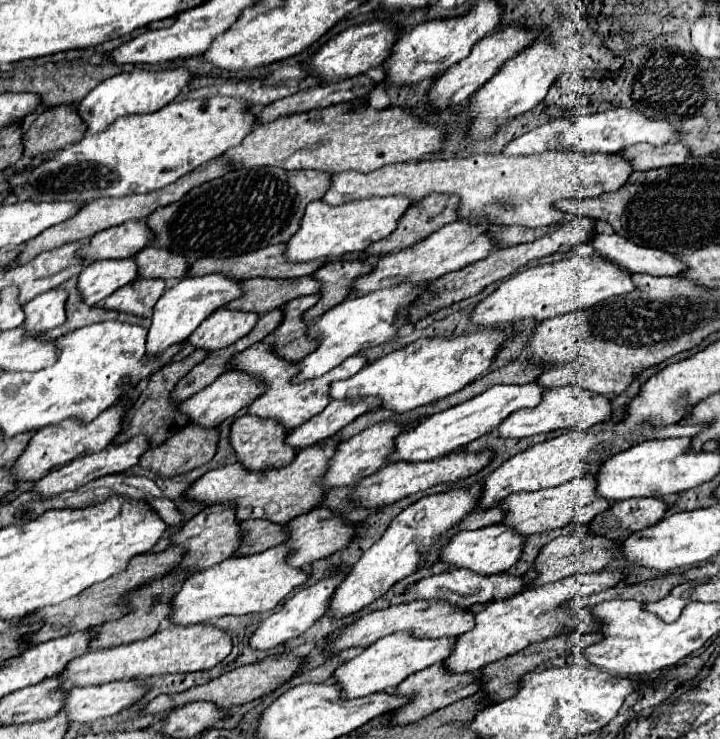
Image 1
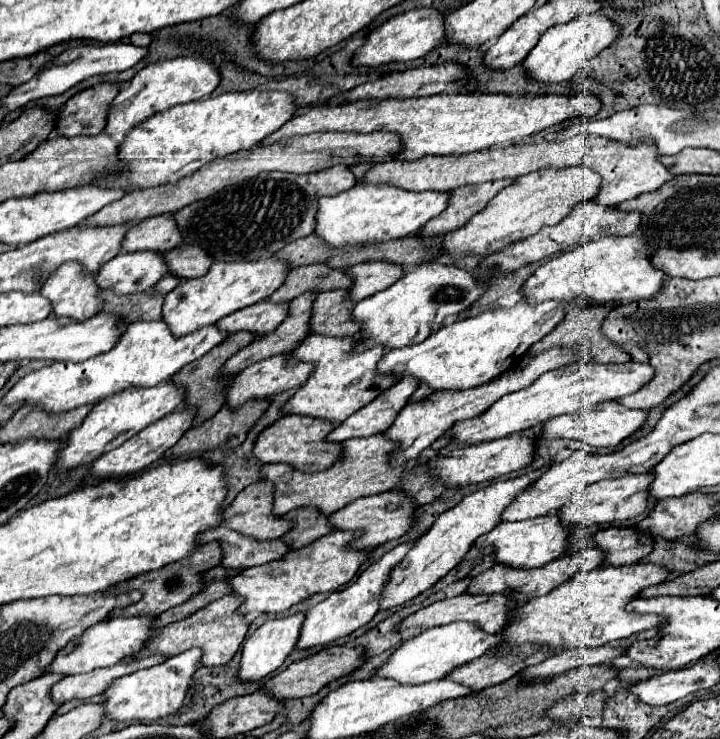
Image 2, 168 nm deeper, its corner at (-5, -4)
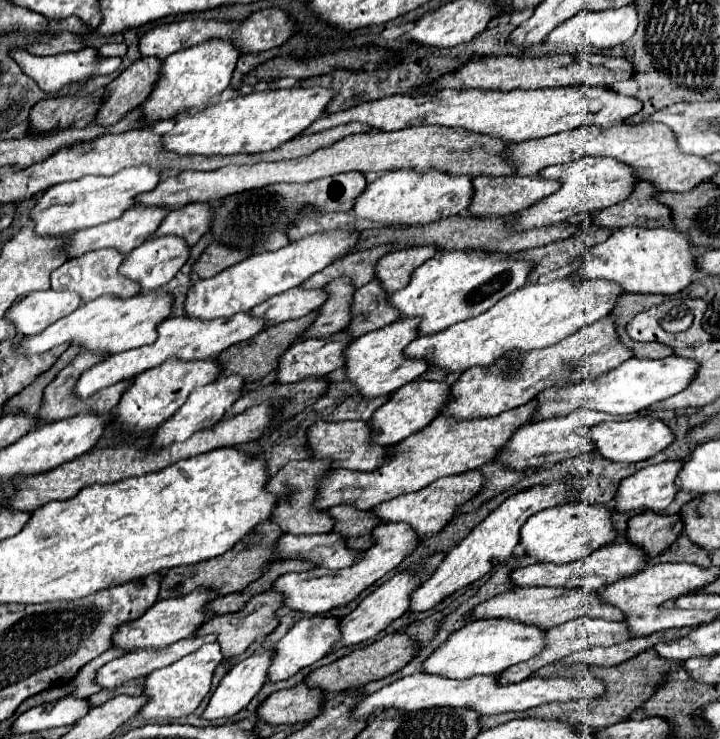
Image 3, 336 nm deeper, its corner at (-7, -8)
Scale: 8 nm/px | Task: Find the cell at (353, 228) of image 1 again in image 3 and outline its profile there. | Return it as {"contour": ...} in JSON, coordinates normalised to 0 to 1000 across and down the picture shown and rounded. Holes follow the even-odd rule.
{"contour":[[[540,231],[532,240],[510,250],[507,261],[493,272],[493,296],[513,296],[521,302],[549,302],[549,304],[590,304],[626,294],[651,280],[657,269],[657,240],[651,237],[624,237],[615,231]]]}

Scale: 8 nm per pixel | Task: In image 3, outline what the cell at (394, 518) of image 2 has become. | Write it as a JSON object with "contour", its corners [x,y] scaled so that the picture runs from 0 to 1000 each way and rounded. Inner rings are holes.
{"contour":[[[649,637],[643,643],[613,645],[585,664],[565,667],[565,670],[557,670],[557,673],[529,681],[529,683],[518,686],[518,691],[535,708],[557,708],[560,705],[560,708],[568,708],[585,727],[596,727],[596,724],[607,724],[635,697],[635,689],[643,681],[654,678],[663,667],[668,667],[671,659],[674,659],[674,643],[668,637]]]}

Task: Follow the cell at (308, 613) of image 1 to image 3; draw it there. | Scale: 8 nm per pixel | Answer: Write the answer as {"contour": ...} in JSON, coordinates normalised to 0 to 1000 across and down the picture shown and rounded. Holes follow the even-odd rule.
{"contour":[[[368,881],[365,886],[351,886],[335,897],[329,897],[299,932],[290,954],[285,957],[279,973],[299,976],[329,968],[335,959],[346,954],[346,949],[360,938],[368,924],[368,913],[374,905],[374,894],[379,881]]]}

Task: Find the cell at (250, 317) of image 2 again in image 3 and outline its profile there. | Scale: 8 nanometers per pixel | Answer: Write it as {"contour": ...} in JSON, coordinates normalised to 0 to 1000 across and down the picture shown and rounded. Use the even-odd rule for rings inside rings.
{"contour":[[[415,386],[360,410],[349,421],[349,426],[371,429],[374,440],[385,440],[401,432],[415,432],[443,418],[449,410],[451,410],[451,391],[424,391]]]}

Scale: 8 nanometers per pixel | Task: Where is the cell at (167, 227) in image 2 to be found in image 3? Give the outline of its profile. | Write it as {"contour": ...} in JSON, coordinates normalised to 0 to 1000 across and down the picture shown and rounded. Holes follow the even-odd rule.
{"contour":[[[263,275],[257,280],[235,286],[235,291],[221,304],[215,321],[249,318],[263,332],[271,332],[290,313],[296,299],[296,283],[299,280],[290,275]]]}

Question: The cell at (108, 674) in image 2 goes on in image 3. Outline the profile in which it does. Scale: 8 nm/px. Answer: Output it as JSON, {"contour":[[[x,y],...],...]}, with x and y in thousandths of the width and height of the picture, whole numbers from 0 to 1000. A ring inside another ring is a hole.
{"contour":[[[268,859],[268,862],[251,865],[240,873],[232,873],[229,878],[182,881],[165,892],[157,892],[146,903],[140,903],[135,911],[135,924],[143,927],[146,932],[154,932],[154,930],[163,930],[179,919],[201,916],[210,908],[232,903],[232,900],[249,894],[251,889],[274,881],[282,870],[296,870],[296,867],[299,867],[299,859],[285,859],[285,862]]]}

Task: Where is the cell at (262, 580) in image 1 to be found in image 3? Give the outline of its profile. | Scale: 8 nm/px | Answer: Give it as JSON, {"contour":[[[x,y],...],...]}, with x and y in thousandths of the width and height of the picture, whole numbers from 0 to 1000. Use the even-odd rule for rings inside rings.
{"contour":[[[532,708],[524,716],[518,716],[518,727],[524,729],[524,735],[507,746],[504,756],[499,756],[496,765],[482,770],[468,770],[468,773],[438,767],[424,775],[399,775],[379,789],[379,800],[396,805],[396,821],[415,824],[429,832],[446,832],[460,824],[479,821],[482,816],[496,811],[510,794],[515,794],[532,778],[551,770],[560,762],[560,756],[568,748],[574,748],[574,743],[585,735],[585,727],[565,708]]]}

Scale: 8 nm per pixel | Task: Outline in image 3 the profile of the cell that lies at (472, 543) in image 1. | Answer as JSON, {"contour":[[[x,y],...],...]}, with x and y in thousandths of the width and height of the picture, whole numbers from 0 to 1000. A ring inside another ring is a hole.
{"contour":[[[788,681],[765,689],[754,689],[738,697],[724,713],[724,735],[735,754],[754,762],[793,762],[826,743],[849,735],[857,719],[849,705],[849,691],[824,681]]]}

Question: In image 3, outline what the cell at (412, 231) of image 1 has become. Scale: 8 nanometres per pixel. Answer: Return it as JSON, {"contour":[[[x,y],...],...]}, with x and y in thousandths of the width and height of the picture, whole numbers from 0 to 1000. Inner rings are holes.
{"contour":[[[665,237],[657,242],[660,250],[660,267],[651,277],[651,291],[657,294],[682,294],[682,291],[713,291],[721,288],[732,280],[738,280],[740,275],[763,267],[765,261],[771,261],[776,256],[776,245],[757,245],[754,240],[676,240],[676,237]]]}

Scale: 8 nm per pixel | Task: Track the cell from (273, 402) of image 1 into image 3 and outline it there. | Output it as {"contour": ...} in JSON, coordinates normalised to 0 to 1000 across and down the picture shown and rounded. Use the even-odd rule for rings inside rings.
{"contour":[[[554,432],[546,440],[538,440],[532,445],[507,451],[504,456],[496,456],[479,475],[485,499],[485,513],[496,524],[496,529],[504,537],[526,537],[540,535],[551,529],[554,524],[576,516],[585,505],[596,499],[596,491],[590,486],[574,486],[563,483],[563,470],[579,456],[579,434],[574,432]]]}

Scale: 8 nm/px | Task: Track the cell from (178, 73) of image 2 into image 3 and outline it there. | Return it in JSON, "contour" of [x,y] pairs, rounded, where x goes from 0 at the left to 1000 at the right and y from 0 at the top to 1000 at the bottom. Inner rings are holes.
{"contour":[[[288,53],[271,64],[260,64],[249,72],[240,72],[226,83],[221,110],[207,129],[207,134],[196,142],[201,150],[199,158],[207,166],[243,161],[251,153],[260,153],[271,145],[285,145],[296,139],[315,118],[326,93],[335,69],[318,53]]]}

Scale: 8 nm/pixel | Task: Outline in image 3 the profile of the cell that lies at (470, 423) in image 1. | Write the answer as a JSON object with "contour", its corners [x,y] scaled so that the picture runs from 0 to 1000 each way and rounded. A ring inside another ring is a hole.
{"contour":[[[932,480],[924,486],[910,486],[910,488],[879,483],[879,486],[868,488],[865,494],[860,494],[857,499],[849,499],[846,505],[835,507],[826,516],[810,516],[810,518],[793,521],[793,524],[757,526],[754,532],[746,535],[749,556],[743,562],[743,570],[785,562],[804,551],[818,551],[818,553],[860,562],[860,564],[879,562],[890,553],[910,548],[913,543],[924,543],[924,540],[935,537],[938,532],[946,532],[946,526],[954,526],[954,521],[965,510],[968,499],[971,499],[968,488],[954,486],[954,483],[940,483],[940,480]]]}

